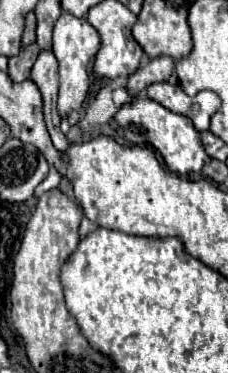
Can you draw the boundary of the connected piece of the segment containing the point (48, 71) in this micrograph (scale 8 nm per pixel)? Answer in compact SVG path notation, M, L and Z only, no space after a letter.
M43 50L31 70L31 80L39 86L43 94L43 112L45 112L45 124L49 128L51 140L57 150L65 152L69 142L65 134L59 130L61 116L57 112L57 86L59 86L59 74L57 74L57 58L51 50Z

